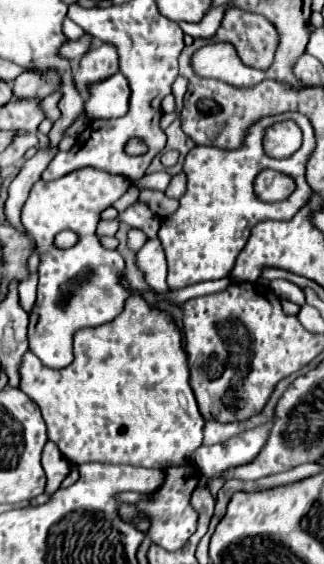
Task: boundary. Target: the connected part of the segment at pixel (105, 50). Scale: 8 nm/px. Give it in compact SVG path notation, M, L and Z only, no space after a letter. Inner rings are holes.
M95 43L79 61L75 71L75 85L79 91L87 95L87 85L95 81L103 81L119 71L119 55L117 47L111 43Z

